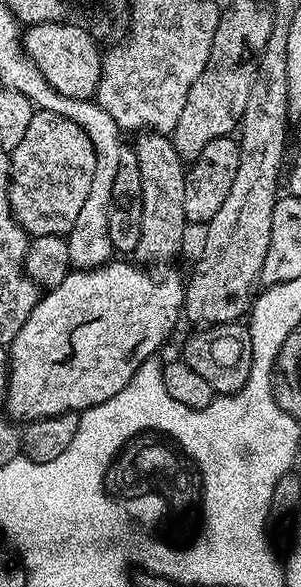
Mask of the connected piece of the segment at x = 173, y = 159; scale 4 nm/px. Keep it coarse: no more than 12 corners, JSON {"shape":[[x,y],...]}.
{"shape":[[167,134],[132,141],[142,263],[181,250],[187,170]]}

